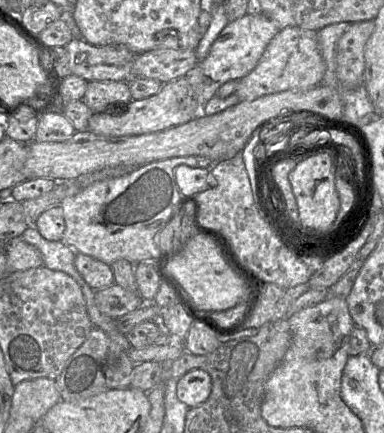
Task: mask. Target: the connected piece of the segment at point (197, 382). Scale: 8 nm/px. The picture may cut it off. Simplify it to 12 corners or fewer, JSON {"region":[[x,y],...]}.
{"region":[[193,369],[177,383],[177,397],[189,408],[207,400],[208,372]]}

